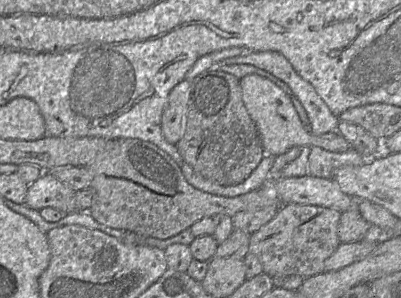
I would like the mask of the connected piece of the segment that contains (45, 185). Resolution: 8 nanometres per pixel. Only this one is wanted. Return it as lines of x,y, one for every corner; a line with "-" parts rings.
43,172
40,178
28,186
25,205
37,211
51,207
70,214
77,211
76,192
51,173

